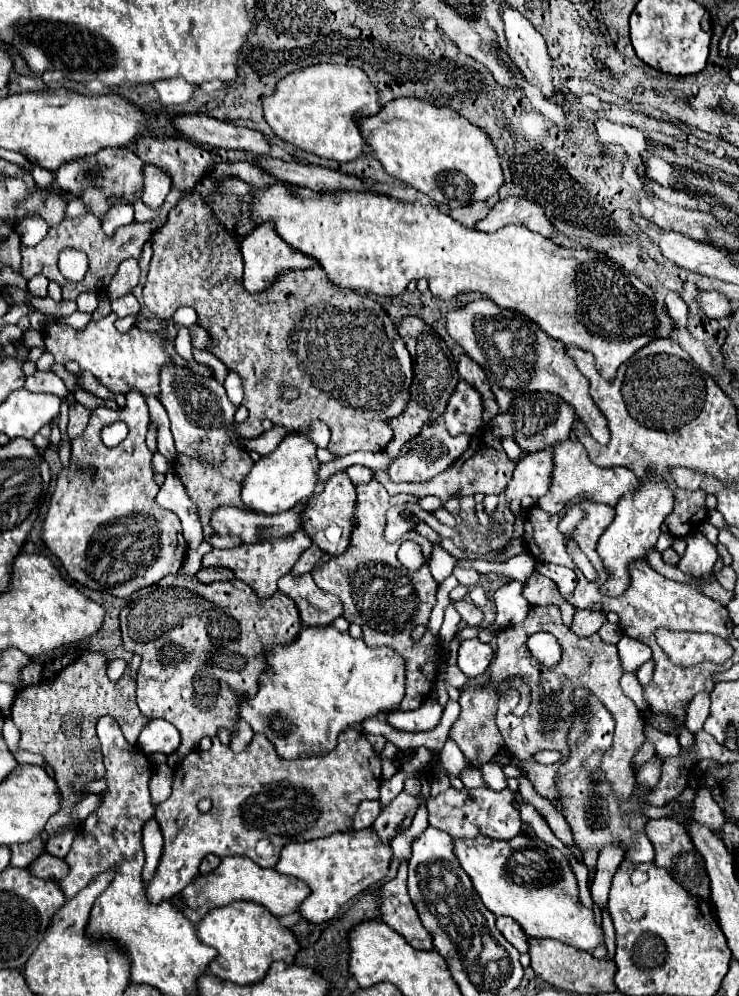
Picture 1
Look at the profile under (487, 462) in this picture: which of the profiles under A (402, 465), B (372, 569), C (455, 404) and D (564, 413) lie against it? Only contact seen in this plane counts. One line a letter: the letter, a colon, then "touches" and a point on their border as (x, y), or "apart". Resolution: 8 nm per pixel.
A: touches (432, 477)
B: touches (395, 494)
C: touches (477, 432)
D: touches (493, 433)

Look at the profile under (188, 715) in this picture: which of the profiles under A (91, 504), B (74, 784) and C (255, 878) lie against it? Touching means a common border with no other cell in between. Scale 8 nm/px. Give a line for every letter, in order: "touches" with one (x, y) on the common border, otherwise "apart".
A: touches (153, 584)
B: touches (136, 700)
C: apart

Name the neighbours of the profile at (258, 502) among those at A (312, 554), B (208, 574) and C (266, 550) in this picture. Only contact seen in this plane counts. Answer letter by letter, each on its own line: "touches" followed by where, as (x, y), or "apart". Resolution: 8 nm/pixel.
A: apart
B: apart
C: apart

